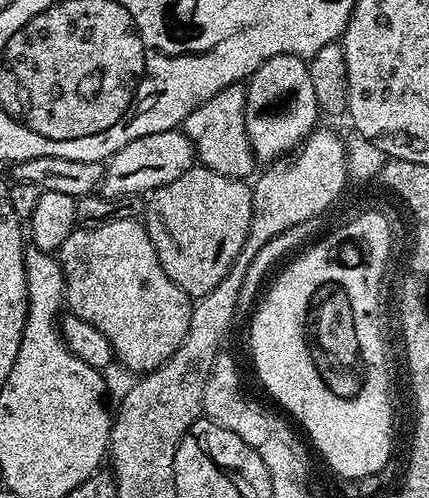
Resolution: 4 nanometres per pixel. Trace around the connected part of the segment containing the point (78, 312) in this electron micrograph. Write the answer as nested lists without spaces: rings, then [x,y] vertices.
[[[118,219],[110,223],[102,223],[93,229],[77,227],[72,230],[72,234],[68,236],[66,243],[62,243],[62,247],[58,250],[58,260],[64,272],[64,300],[67,308],[78,319],[86,319],[86,323],[94,323],[94,327],[98,327],[98,331],[102,331],[102,335],[106,335],[106,339],[112,348],[113,358],[125,367],[129,373],[143,375],[152,372],[163,361],[170,359],[170,355],[174,355],[176,348],[184,342],[184,336],[190,327],[190,315],[194,304],[193,298],[189,297],[186,291],[182,291],[182,287],[178,287],[178,283],[174,283],[170,279],[170,275],[166,275],[166,271],[162,271],[160,260],[156,258],[154,243],[150,243],[148,230],[144,228],[139,220]]]

